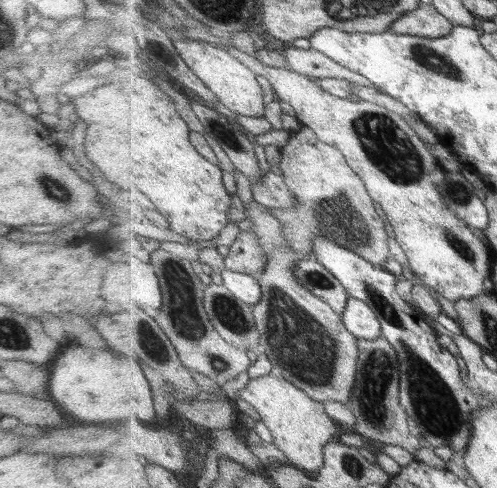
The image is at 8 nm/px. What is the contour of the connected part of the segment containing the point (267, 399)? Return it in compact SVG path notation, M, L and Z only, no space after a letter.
M273 374L251 379L238 395L253 405L272 429L276 445L286 454L288 462L301 470L318 472L326 464L326 447L337 440L337 423L329 417L323 402L315 400L287 378Z

